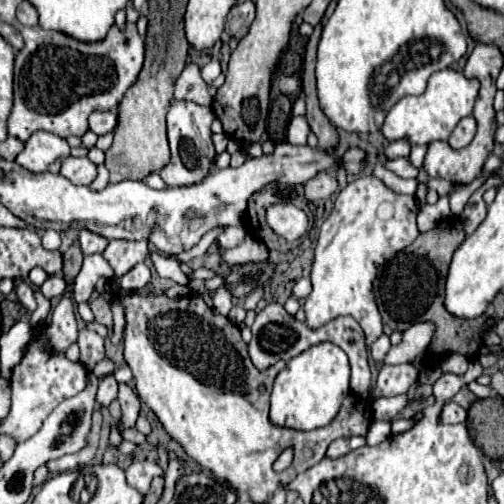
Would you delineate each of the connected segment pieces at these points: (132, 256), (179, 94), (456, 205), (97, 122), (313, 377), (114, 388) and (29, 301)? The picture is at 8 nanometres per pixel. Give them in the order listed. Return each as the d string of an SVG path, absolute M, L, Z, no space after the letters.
M110 241L104 259L114 269L114 277L120 279L126 271L130 271L136 263L142 263L148 257L148 241Z
M188 63L184 67L184 71L180 73L180 77L176 81L174 99L184 99L184 91L190 91L192 101L194 101L194 95L210 95L206 83L200 77L200 67L196 63Z
M486 173L486 175L482 175L482 177L478 177L476 181L472 181L468 187L462 187L462 189L458 189L456 193L452 193L450 195L450 211L454 213L454 215L462 215L462 211L464 211L464 205L468 203L468 199L470 199L470 195L484 183L484 179L488 177L490 173Z
M104 111L104 113L92 113L92 119L90 119L90 129L96 131L96 135L104 135L108 131L114 131L116 127L116 111Z
M322 341L320 345L312 345L304 353L292 357L286 367L278 373L274 381L274 391L270 397L270 419L280 427L292 429L318 429L328 425L340 405L342 399L350 393L350 363L346 353L332 345L330 341Z
M108 375L100 381L100 387L98 387L98 403L100 407L102 405L110 405L110 401L116 397L118 393L118 383L114 379L114 375Z
M26 281L18 283L16 293L18 293L18 301L20 301L20 303L30 311L30 313L32 313L32 311L36 311L38 303L36 303L36 299L34 299L34 289L32 289L32 285L30 285L30 283L26 283Z

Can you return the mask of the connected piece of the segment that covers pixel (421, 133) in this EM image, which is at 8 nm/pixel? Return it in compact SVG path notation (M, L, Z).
M442 69L436 71L430 81L428 89L422 95L406 95L402 97L386 115L382 125L382 133L388 141L396 141L408 137L412 145L428 145L432 141L446 141L452 129L458 125L462 117L472 115L474 99L478 95L480 83L476 79L466 79L460 71Z

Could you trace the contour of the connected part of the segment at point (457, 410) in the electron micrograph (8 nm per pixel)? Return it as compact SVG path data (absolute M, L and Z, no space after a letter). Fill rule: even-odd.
M450 401L442 407L440 421L444 421L444 423L464 423L466 421L466 409L462 409L460 405Z

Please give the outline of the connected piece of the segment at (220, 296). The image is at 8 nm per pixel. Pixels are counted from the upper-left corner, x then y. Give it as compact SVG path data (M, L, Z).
M218 287L216 289L216 295L214 295L214 311L220 313L220 315L228 315L230 309L232 309L232 295L224 289L224 287Z

